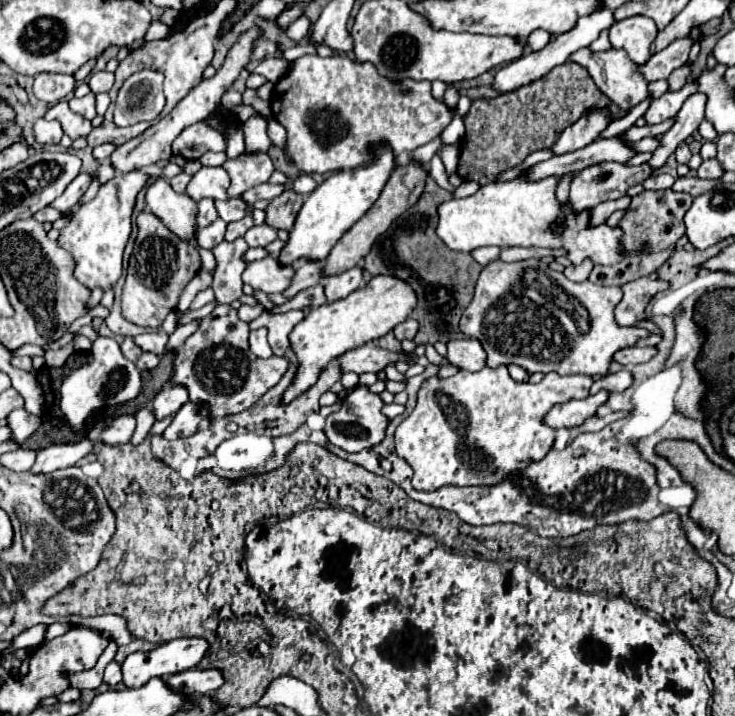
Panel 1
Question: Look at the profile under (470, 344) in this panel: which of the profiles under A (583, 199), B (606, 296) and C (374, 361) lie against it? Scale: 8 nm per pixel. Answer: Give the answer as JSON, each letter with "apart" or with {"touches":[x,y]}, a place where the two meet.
{"A":"apart","B":{"touches":[480,345]},"C":"apart"}

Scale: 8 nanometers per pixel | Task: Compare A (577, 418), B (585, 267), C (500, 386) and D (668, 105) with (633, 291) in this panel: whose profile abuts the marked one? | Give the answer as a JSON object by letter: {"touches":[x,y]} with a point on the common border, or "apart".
{"A":"apart","B":"apart","C":"apart","D":"apart"}

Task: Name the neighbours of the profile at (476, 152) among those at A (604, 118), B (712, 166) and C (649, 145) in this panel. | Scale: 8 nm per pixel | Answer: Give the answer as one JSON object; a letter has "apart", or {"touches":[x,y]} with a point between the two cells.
{"A":{"touches":[578,120]},"B":"apart","C":"apart"}

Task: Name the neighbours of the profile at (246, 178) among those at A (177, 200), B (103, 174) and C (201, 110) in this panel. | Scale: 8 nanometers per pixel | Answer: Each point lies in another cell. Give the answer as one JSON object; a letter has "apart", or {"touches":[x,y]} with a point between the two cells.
{"A":"apart","B":"apart","C":"apart"}

